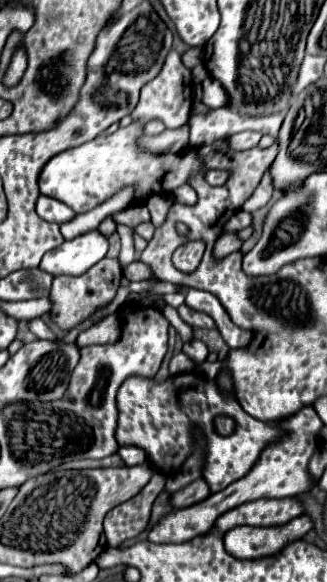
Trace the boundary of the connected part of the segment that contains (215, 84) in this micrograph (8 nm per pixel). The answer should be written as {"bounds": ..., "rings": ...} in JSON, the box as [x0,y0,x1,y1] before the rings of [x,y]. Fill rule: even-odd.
{"bounds":[203,77,227,109],"rings":[[[207,77],[203,81],[203,103],[217,109],[217,107],[225,107],[227,105],[227,95],[223,93],[225,89],[219,87],[219,81],[217,79],[211,79]]]}

